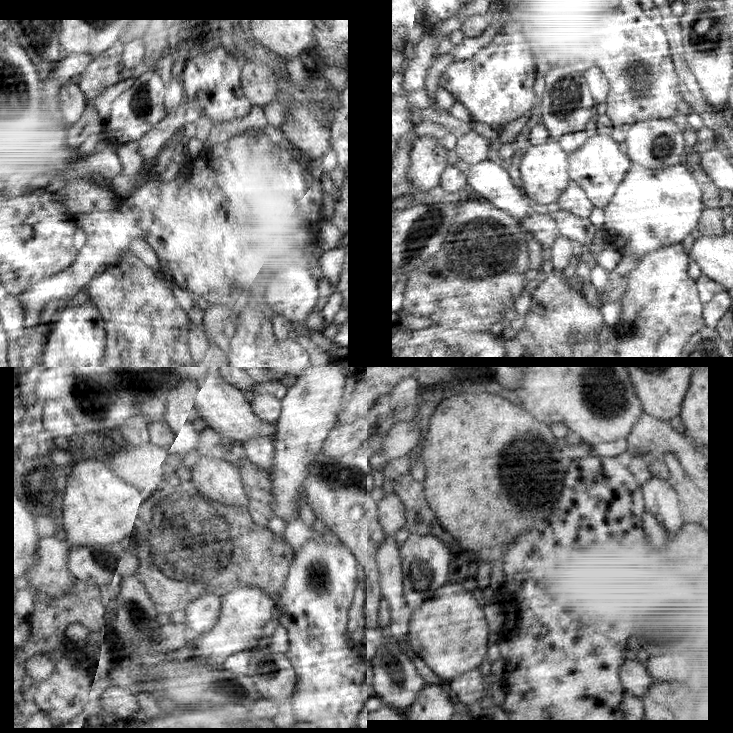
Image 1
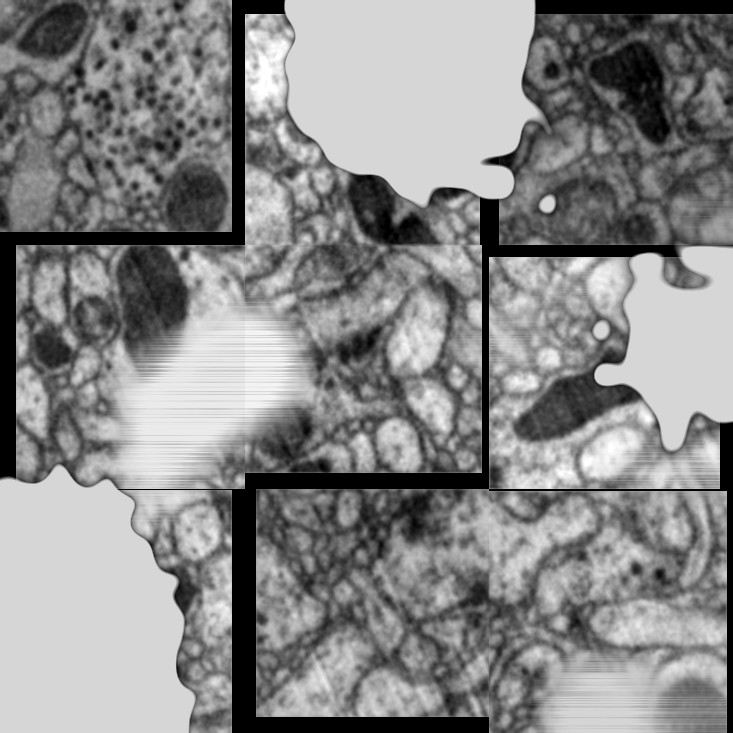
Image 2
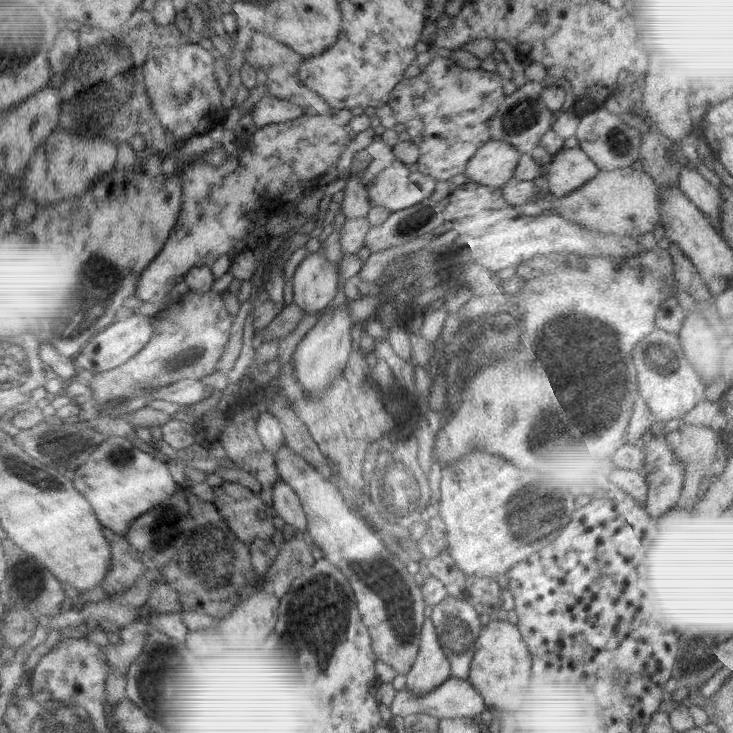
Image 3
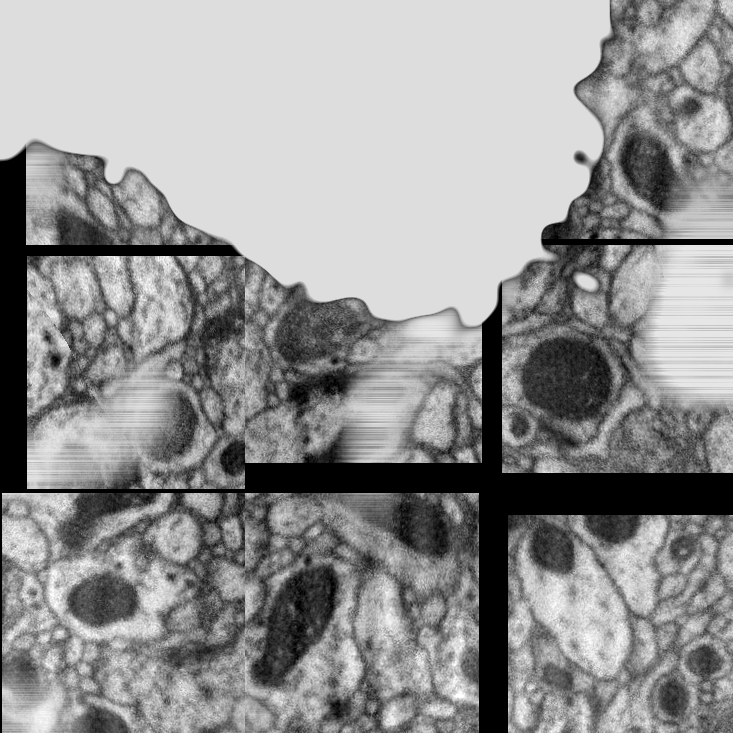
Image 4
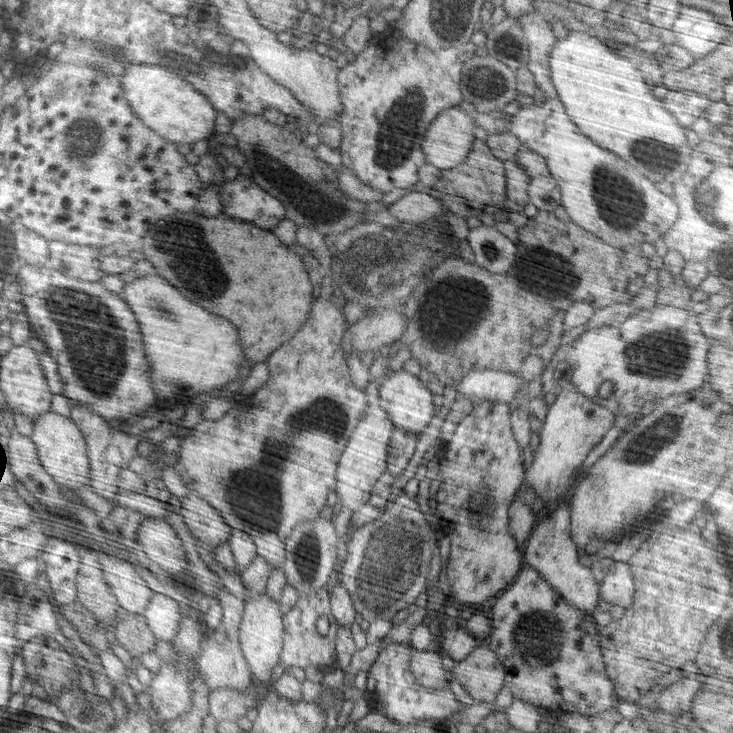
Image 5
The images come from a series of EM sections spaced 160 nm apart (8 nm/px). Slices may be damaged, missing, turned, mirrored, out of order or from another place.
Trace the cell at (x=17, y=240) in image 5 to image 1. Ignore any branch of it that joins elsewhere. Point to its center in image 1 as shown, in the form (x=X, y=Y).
(x=692, y=550)

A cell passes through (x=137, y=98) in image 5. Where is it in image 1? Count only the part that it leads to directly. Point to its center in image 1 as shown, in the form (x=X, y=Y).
(x=448, y=633)

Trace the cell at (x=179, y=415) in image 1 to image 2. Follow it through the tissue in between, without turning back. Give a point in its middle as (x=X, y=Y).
(x=404, y=236)

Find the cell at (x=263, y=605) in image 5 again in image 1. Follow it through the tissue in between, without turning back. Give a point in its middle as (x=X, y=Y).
(x=544, y=169)

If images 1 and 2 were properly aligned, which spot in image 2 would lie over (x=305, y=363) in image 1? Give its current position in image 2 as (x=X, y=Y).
(x=398, y=372)

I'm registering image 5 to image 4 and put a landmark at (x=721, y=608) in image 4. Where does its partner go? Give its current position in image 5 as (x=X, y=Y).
(x=495, y=133)

